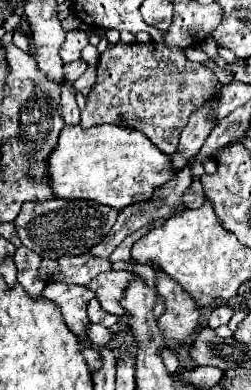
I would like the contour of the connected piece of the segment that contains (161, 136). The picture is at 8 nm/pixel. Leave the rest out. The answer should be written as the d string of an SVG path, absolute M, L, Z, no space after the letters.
M109 43L107 51L101 53L97 63L97 81L87 95L87 107L81 111L81 127L101 125L101 123L113 123L123 125L141 131L147 135L163 153L173 155L177 150L180 133L189 121L189 115L197 111L207 99L211 99L211 93L215 91L217 77L211 69L207 69L203 63L191 63L185 57L185 51L181 47L171 47L165 43Z

